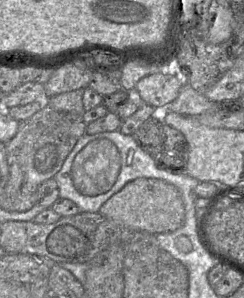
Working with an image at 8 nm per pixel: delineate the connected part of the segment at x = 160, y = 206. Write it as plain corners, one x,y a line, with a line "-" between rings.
137,178
129,181
101,206
99,213
130,230
140,230
154,235
177,230
185,219
180,191
174,185
154,178

